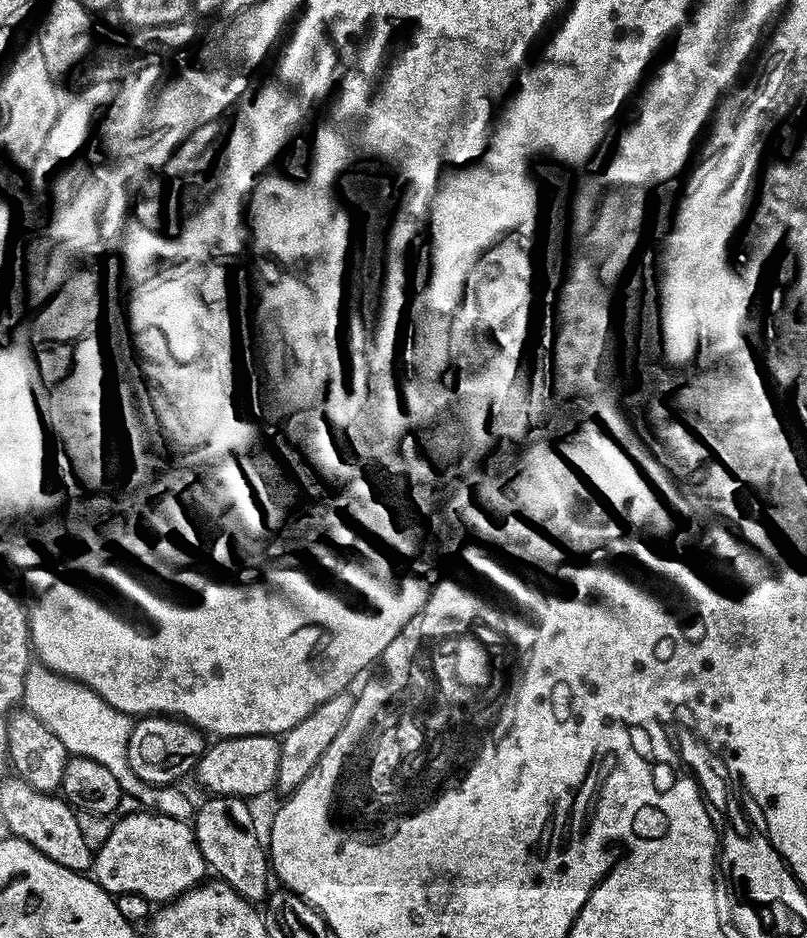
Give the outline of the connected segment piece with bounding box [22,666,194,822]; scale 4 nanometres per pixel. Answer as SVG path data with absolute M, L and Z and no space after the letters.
M32 666L26 674L25 692L22 701L27 711L33 712L48 729L58 734L62 746L72 756L85 756L94 762L100 762L118 778L120 791L125 797L133 796L137 805L151 810L157 816L191 821L194 806L191 800L176 786L157 786L142 782L134 770L130 770L128 761L128 743L132 733L133 717L114 710L94 690L67 676L58 676L43 666Z

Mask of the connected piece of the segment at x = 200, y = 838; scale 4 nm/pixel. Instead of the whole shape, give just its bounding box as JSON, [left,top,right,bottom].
[194,795,270,902]

